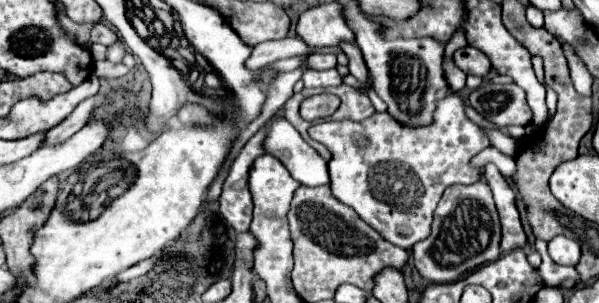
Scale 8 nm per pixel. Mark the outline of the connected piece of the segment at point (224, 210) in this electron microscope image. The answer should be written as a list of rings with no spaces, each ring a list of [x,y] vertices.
[[[264,126],[244,144],[244,148],[230,166],[228,178],[222,184],[220,214],[236,232],[246,232],[252,222],[252,196],[248,190],[248,170],[258,156],[266,154],[264,150],[266,134],[268,132]]]

